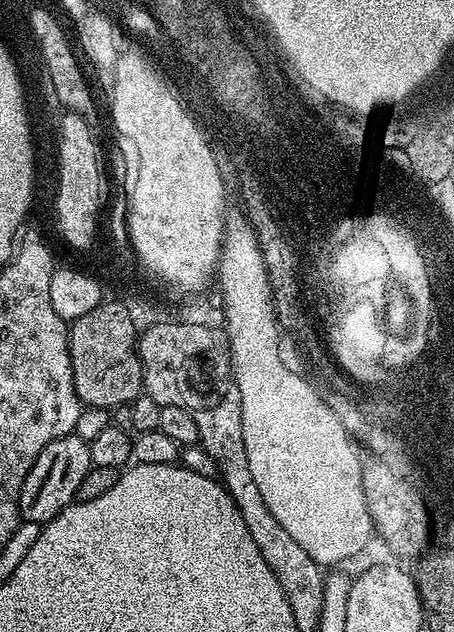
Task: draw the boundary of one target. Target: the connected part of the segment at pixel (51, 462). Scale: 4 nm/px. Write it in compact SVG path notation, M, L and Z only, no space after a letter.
M73 434L50 442L50 446L46 446L42 454L38 454L34 466L30 466L30 474L26 474L26 482L20 495L20 514L27 523L29 520L35 526L43 526L76 500L82 478L86 478L86 474L94 466L88 445L89 441Z

